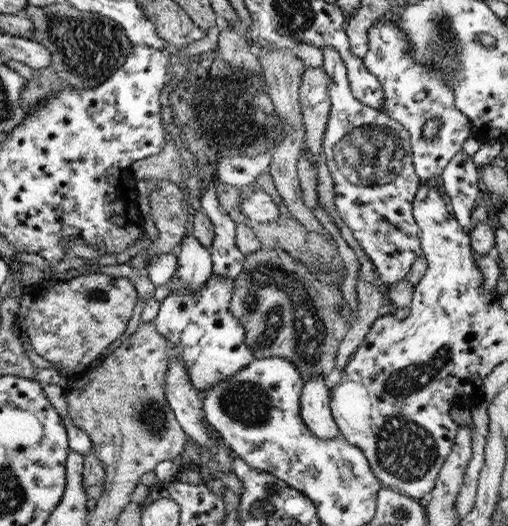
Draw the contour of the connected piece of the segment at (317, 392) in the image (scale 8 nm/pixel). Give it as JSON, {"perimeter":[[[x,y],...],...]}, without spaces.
{"perimeter":[[[322,375],[313,376],[303,384],[300,416],[318,438],[333,439],[341,434],[330,409],[329,388]]]}

